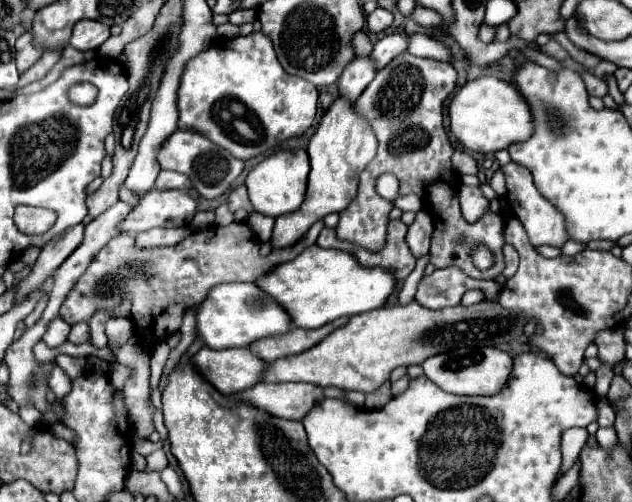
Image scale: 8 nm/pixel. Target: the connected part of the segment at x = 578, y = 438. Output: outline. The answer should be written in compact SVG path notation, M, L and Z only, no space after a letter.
M573 427L573 429L567 429L565 433L563 433L563 437L561 437L561 451L563 451L563 467L561 467L561 473L559 473L559 477L577 461L577 457L579 457L579 451L581 451L581 447L587 443L587 437L589 437L589 433L587 433L587 429L577 429L577 427Z

